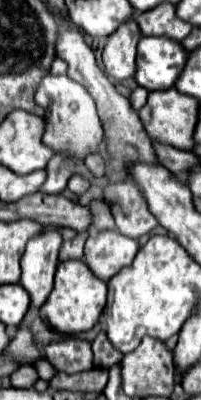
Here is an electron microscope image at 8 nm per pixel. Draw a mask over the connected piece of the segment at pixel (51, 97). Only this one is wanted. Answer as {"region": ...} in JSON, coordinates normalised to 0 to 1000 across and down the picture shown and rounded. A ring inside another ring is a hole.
{"region":[[[229,185],[169,235],[189,265],[229,275],[239,320],[219,330],[219,355],[259,365],[279,380],[318,380],[338,390],[418,395],[448,380],[488,380],[488,345],[507,345],[507,305],[478,280],[478,260],[418,215],[348,200],[338,190]]]}

